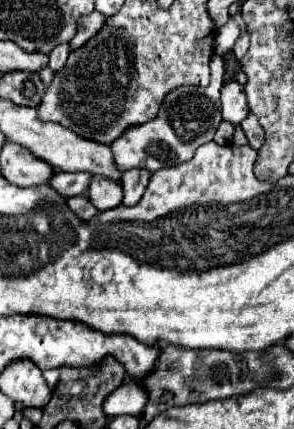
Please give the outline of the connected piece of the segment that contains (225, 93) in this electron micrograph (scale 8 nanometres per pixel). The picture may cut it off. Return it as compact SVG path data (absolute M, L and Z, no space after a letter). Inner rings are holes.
M227 82L221 88L221 114L231 124L241 124L249 114L247 96L239 82Z

